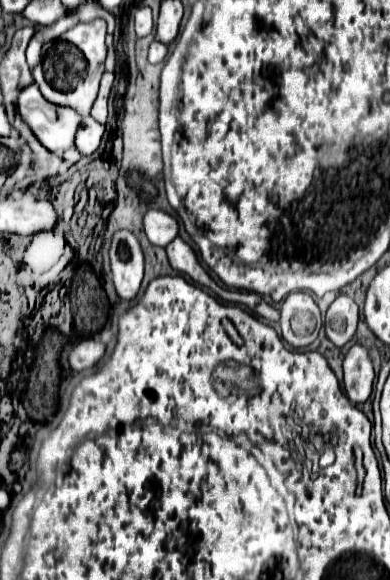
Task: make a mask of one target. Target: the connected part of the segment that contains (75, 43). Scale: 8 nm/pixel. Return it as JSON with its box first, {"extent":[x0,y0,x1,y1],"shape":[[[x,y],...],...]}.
{"extent":[43,18,107,115],"shape":[[[97,18],[91,23],[77,23],[69,31],[65,31],[59,39],[53,41],[51,57],[45,59],[45,79],[57,93],[43,93],[43,97],[59,107],[75,109],[79,115],[87,115],[97,97],[97,85],[103,73],[103,61],[107,55],[105,47],[107,25],[103,19]]]}

